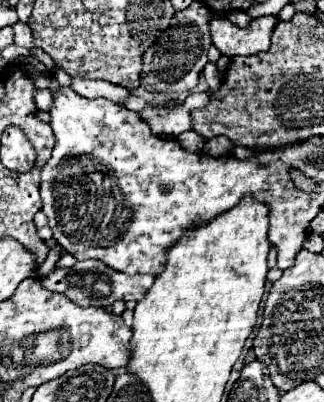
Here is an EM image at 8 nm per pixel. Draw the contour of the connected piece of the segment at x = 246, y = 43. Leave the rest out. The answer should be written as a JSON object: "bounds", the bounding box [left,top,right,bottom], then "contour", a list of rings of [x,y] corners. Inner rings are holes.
{"bounds":[210,16,276,58],"contour":[[[216,16],[210,22],[212,44],[220,50],[220,54],[228,58],[252,56],[270,48],[270,36],[274,26],[276,26],[274,16],[256,18],[250,22],[248,28],[238,28],[228,18]]]}

